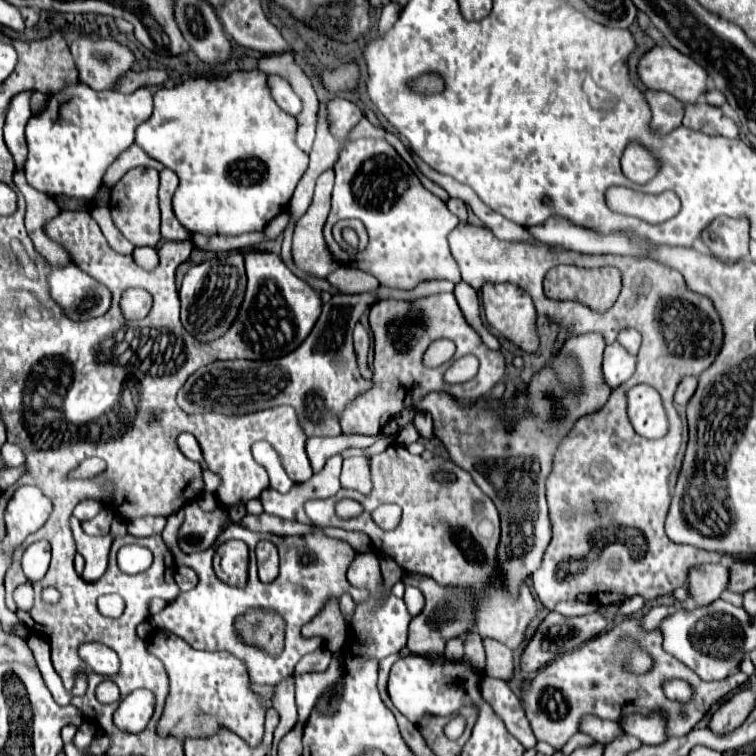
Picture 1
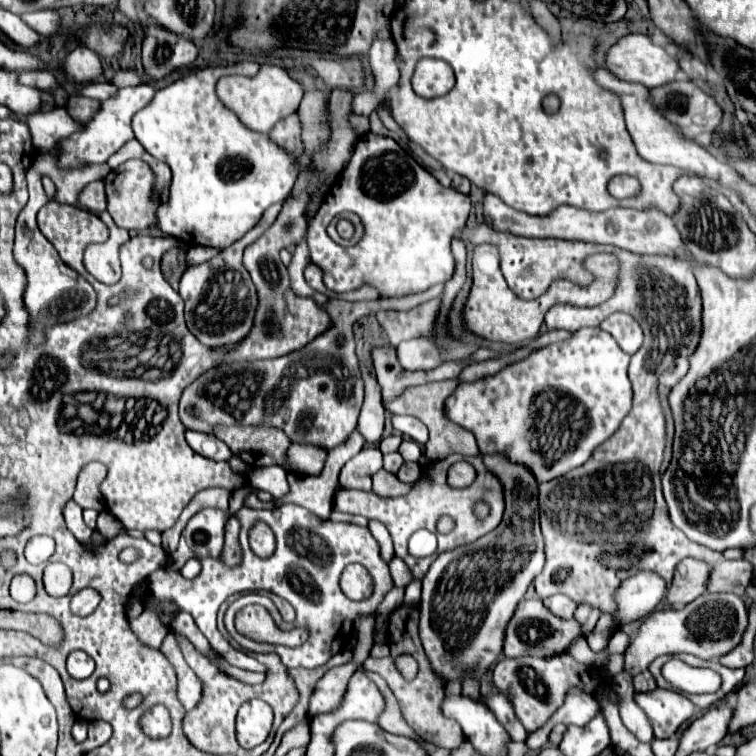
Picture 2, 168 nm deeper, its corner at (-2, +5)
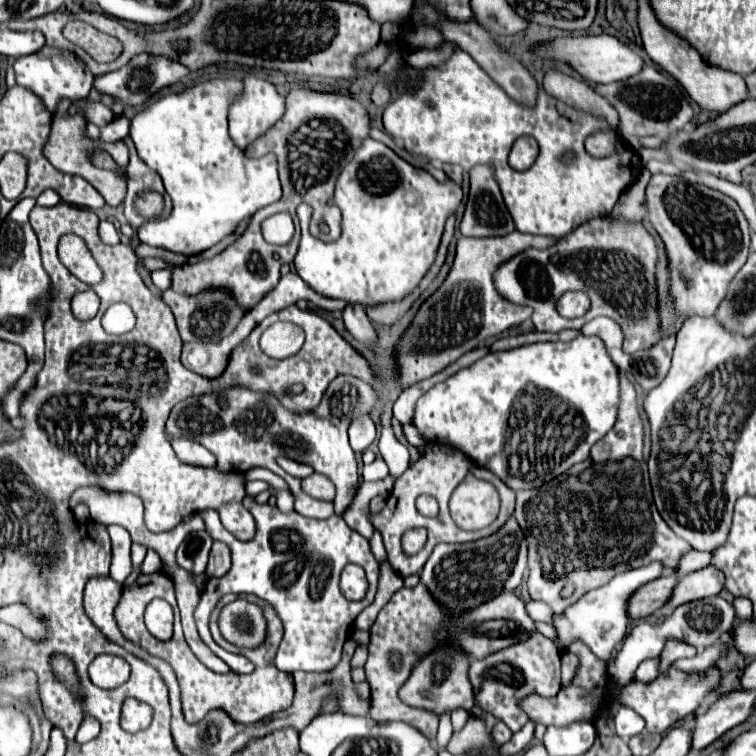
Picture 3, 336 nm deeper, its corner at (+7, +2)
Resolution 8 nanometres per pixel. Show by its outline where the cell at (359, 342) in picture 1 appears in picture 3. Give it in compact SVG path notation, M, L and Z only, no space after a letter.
M357 418L351 426L349 426L349 440L351 440L351 448L359 454L365 448L369 448L369 444L375 440L375 424L371 418Z

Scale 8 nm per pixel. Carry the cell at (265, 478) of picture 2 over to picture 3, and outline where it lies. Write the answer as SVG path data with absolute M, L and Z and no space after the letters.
M269 488L269 490L277 496L277 508L279 508L281 512L291 512L291 510L293 510L295 500L293 500L293 494L291 494L291 492L287 492L287 490L277 490L277 488Z

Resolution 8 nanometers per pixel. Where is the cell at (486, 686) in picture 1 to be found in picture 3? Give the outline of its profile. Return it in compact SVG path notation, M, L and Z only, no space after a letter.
M503 722L495 724L495 728L493 728L493 740L497 740L499 746L505 744L505 742L509 742L511 736L513 736L513 732L507 728L507 724L503 724Z

